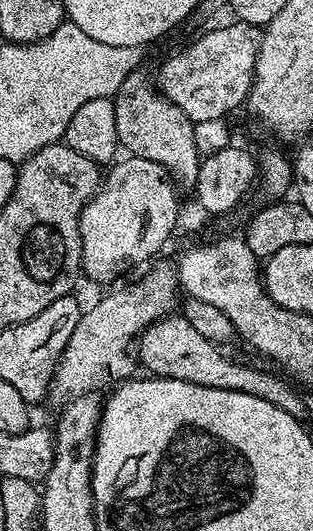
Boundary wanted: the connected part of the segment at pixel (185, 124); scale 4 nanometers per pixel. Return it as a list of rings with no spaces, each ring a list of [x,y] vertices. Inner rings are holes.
[[[140,68],[125,76],[125,84],[121,84],[113,99],[120,147],[127,150],[128,155],[161,164],[176,187],[194,187],[201,161],[194,140],[195,123],[185,116],[185,112],[181,112],[181,108],[177,108],[177,104],[159,93],[152,75],[150,78],[145,71]]]

